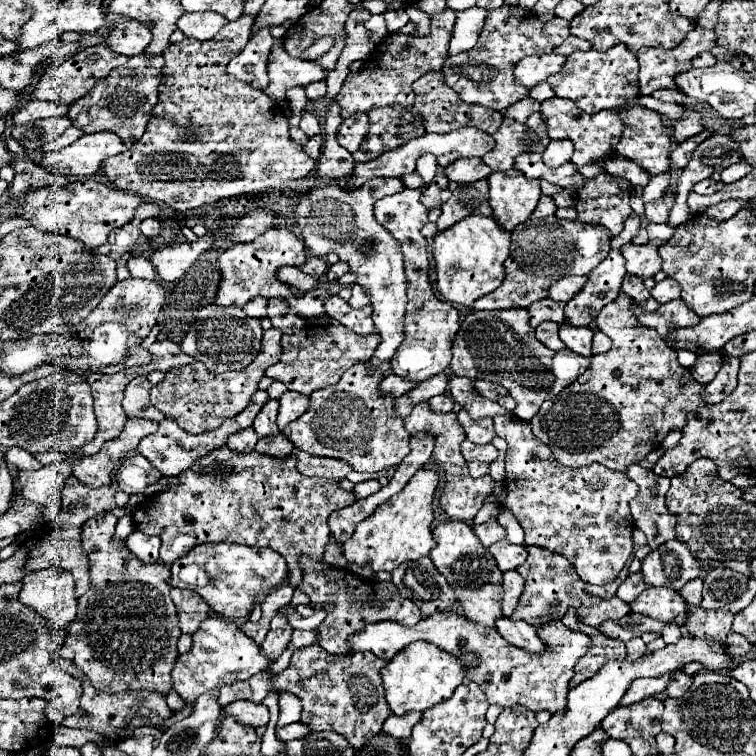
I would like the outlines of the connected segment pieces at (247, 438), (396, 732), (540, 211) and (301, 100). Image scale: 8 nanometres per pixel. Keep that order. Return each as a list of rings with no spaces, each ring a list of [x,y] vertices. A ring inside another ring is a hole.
[[[246,427],[244,431],[238,431],[228,437],[228,447],[234,451],[242,451],[242,453],[250,453],[256,443],[258,443],[258,435],[252,427]]]
[[[408,713],[408,715],[390,715],[386,721],[384,721],[384,731],[388,735],[394,735],[398,739],[408,739],[410,737],[410,731],[412,727],[420,721],[422,713]]]
[[[542,195],[542,197],[540,197],[540,201],[538,201],[538,207],[536,207],[536,209],[534,209],[534,213],[532,213],[532,219],[540,219],[540,217],[554,215],[554,211],[556,211],[556,205],[554,205],[552,197]]]
[[[294,87],[290,91],[286,91],[286,99],[290,101],[290,109],[292,109],[292,117],[290,117],[290,127],[300,123],[300,113],[304,111],[304,103],[306,103],[306,93],[302,87]]]

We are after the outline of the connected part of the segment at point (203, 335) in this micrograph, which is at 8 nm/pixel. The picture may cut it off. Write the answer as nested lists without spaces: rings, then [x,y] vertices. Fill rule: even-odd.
[[[208,305],[200,309],[196,321],[192,323],[192,329],[182,341],[182,351],[186,355],[192,355],[194,361],[204,363],[214,375],[220,375],[226,371],[240,371],[248,363],[252,363],[252,359],[256,359],[260,351],[260,339],[262,327],[258,319],[246,317],[244,311],[238,307]]]

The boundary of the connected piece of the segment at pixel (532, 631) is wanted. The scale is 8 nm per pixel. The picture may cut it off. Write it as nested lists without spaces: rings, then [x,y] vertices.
[[[502,617],[496,621],[496,629],[512,645],[524,651],[544,653],[544,643],[538,635],[538,627],[532,627],[530,623],[524,623],[524,621],[512,621],[508,617]]]

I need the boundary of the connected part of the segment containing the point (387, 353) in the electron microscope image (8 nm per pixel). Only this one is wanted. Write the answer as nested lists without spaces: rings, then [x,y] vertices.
[[[336,101],[326,111],[324,145],[322,145],[322,153],[318,159],[316,185],[308,193],[300,195],[294,207],[294,217],[296,217],[296,225],[300,227],[300,235],[304,239],[306,249],[316,257],[336,253],[342,261],[350,265],[350,269],[358,275],[358,283],[370,295],[372,307],[374,307],[372,321],[382,337],[372,359],[368,361],[370,371],[376,371],[378,365],[390,363],[398,345],[404,339],[408,279],[404,275],[404,265],[402,265],[404,261],[402,261],[398,239],[392,239],[392,235],[376,223],[372,209],[378,199],[394,195],[404,186],[398,178],[376,177],[376,179],[370,179],[364,187],[356,187],[356,191],[344,191],[340,187],[340,179],[348,179],[348,175],[352,173],[352,165],[354,165],[352,155],[344,147],[340,147],[340,143],[336,141],[336,131],[342,123],[340,111],[342,107],[338,107]]]

